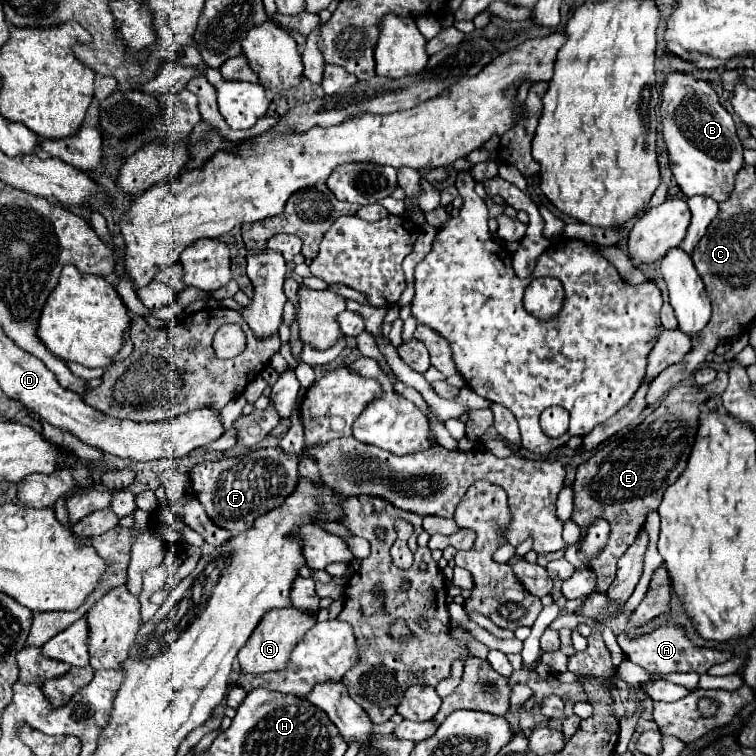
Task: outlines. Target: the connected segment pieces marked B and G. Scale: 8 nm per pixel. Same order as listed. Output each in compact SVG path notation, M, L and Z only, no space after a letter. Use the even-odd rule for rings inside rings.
M670 71L660 89L662 137L668 149L668 165L686 197L708 195L718 203L730 197L734 175L744 165L742 143L736 135L732 115L720 105L710 81L696 79L692 73Z
M296 607L272 609L272 613L266 613L264 621L260 621L260 629L252 633L252 637L248 639L248 645L244 645L244 649L240 649L238 653L242 673L264 675L270 671L284 671L290 661L292 649L304 637L304 633L314 627L314 623L316 623L316 617L308 617L308 613L300 613L300 609Z

